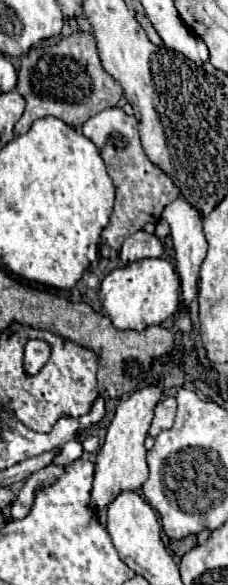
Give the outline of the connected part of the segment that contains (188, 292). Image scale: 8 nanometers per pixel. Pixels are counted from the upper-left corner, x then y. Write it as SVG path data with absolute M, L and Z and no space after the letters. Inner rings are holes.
M178 198L174 200L172 204L166 206L162 218L170 224L172 228L172 240L174 240L174 250L176 250L176 272L180 276L180 282L182 282L182 292L180 292L180 298L182 298L182 306L180 306L180 316L176 318L176 328L180 332L190 332L192 330L192 322L188 320L188 316L184 314L184 308L192 302L192 298L196 296L196 280L198 280L198 270L200 270L200 264L208 252L208 242L204 238L204 230L202 230L202 214L200 210L196 210L186 198Z

